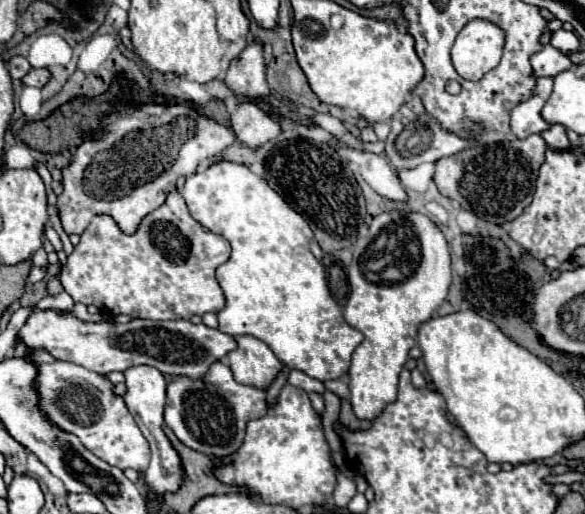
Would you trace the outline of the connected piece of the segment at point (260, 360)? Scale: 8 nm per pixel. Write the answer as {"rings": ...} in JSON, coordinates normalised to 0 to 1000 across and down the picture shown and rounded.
{"rings":[[[412,654],[405,658],[405,665],[409,677],[398,681],[398,693],[391,693],[388,700],[402,739],[443,759],[460,755],[463,743],[477,732],[484,708],[474,700],[456,669],[432,654]]]}

